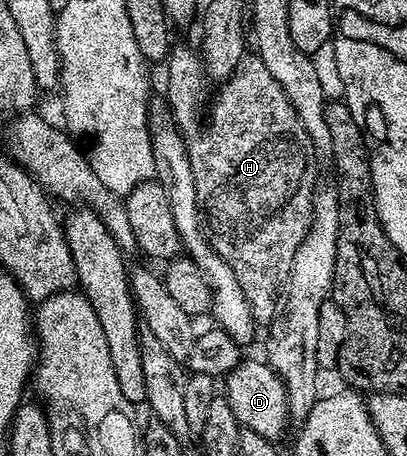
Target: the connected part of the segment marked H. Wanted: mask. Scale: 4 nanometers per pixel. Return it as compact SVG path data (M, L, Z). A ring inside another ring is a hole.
M173 47L168 53L166 67L172 72L180 72L176 80L168 84L168 104L172 107L169 108L170 115L176 120L176 129L182 134L188 151L210 246L224 259L226 266L230 266L234 278L238 278L238 286L242 286L242 294L246 294L250 314L257 325L271 325L282 308L282 293L288 283L288 275L292 273L294 254L298 254L298 246L302 246L302 238L306 238L312 225L312 198L318 180L308 176L308 163L314 160L314 156L306 130L294 106L290 106L290 98L286 98L282 86L278 86L270 70L266 70L260 56L245 55L234 74L219 85L220 93L212 104L208 124L204 124L204 116L200 113L205 81L188 80L184 73L201 71L202 60L197 49Z

